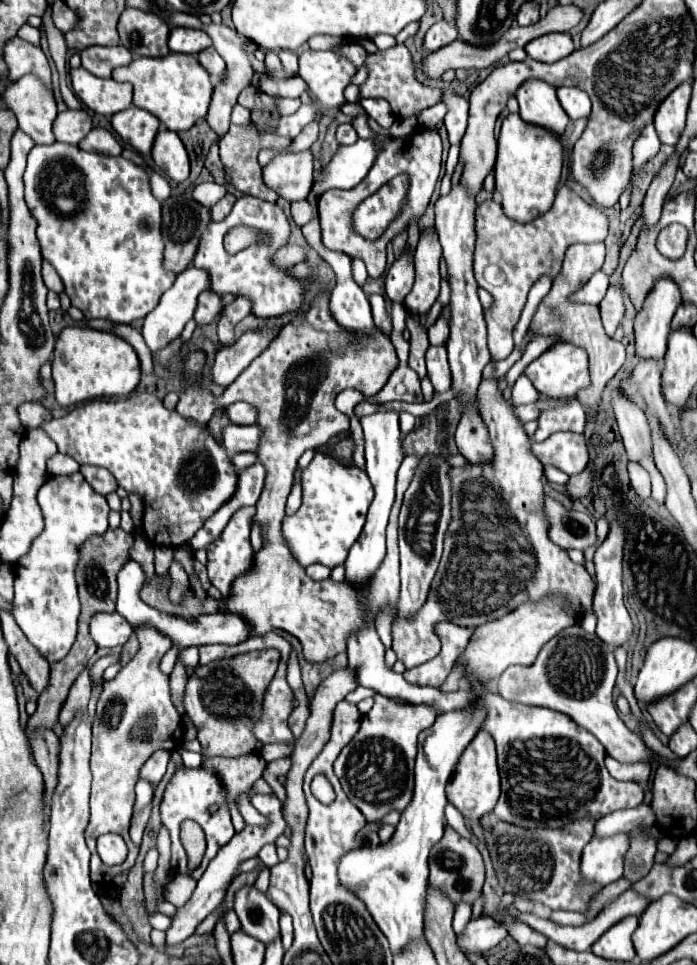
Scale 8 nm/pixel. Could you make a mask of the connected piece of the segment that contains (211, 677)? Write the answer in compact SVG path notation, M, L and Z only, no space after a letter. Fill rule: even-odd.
M261 649L231 659L197 665L185 689L185 713L197 727L197 739L207 757L239 757L255 751L257 739L251 733L253 721L261 715L263 693L279 665L277 649Z

